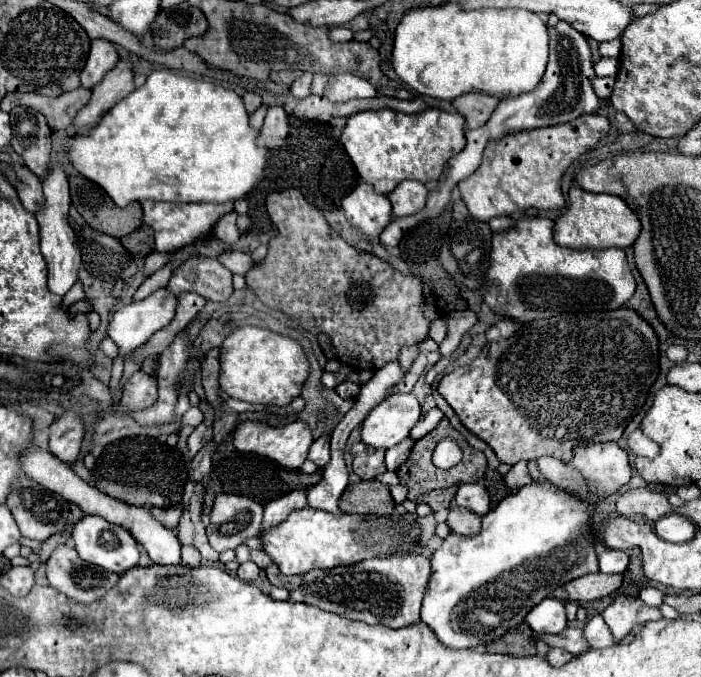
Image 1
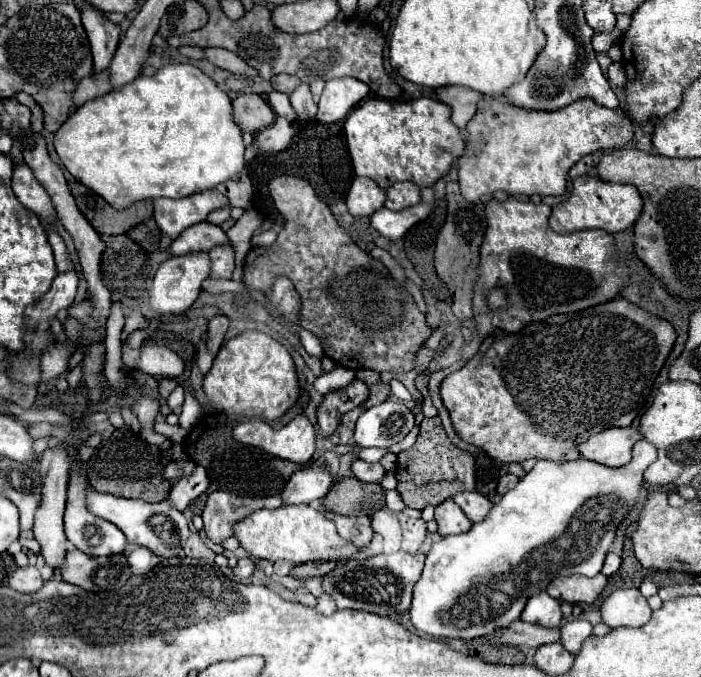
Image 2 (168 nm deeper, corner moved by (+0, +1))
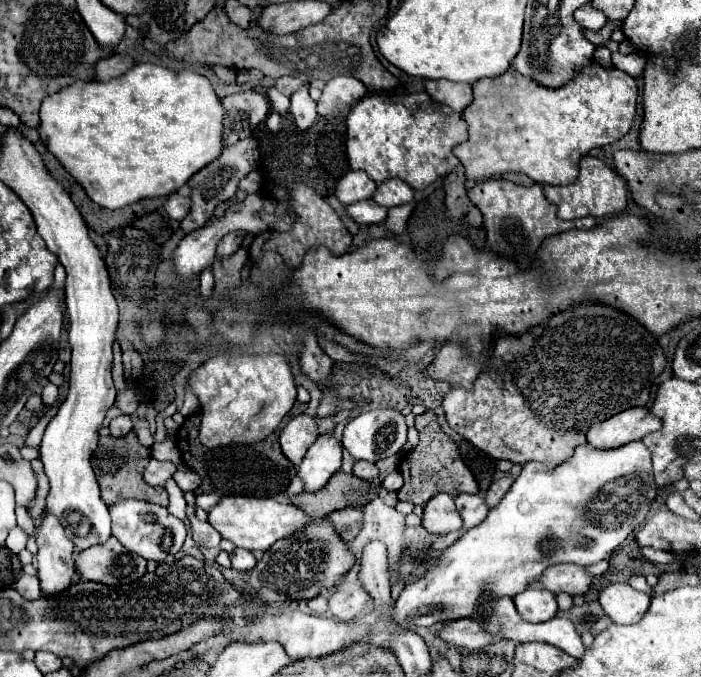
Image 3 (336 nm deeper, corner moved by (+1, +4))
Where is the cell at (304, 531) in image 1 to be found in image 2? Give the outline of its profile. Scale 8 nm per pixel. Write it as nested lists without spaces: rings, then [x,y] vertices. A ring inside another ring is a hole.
[[[305,504],[281,506],[275,510],[255,510],[253,514],[249,514],[249,518],[237,522],[237,526],[233,526],[233,532],[239,540],[239,546],[247,554],[271,562],[287,560],[295,564],[305,564],[311,560],[345,560],[357,552],[357,546],[343,540],[337,534],[335,524],[327,516]]]

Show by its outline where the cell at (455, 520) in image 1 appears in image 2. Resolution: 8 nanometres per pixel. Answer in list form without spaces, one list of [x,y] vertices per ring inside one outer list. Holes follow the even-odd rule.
[[[451,498],[435,506],[435,520],[437,520],[437,532],[441,536],[461,534],[471,528],[471,520]]]

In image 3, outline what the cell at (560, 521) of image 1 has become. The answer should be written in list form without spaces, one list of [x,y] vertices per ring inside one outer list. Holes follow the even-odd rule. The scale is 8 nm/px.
[[[642,441],[628,443],[628,445],[624,445],[624,447],[618,447],[616,451],[600,451],[600,449],[592,449],[592,447],[588,447],[588,445],[580,445],[580,447],[576,447],[574,455],[572,455],[566,463],[558,465],[556,469],[542,467],[540,461],[530,461],[530,463],[524,465],[522,473],[516,477],[516,481],[512,483],[510,491],[502,497],[502,501],[498,503],[498,507],[490,509],[488,517],[486,517],[480,525],[468,529],[456,543],[452,543],[450,547],[446,547],[446,549],[442,551],[438,563],[436,563],[434,567],[430,567],[430,569],[424,573],[424,577],[422,577],[420,581],[414,581],[414,583],[410,583],[410,585],[404,587],[404,591],[400,593],[398,601],[396,601],[394,607],[392,607],[392,619],[394,619],[396,623],[400,623],[402,627],[404,627],[404,623],[406,623],[406,625],[412,625],[412,627],[432,627],[432,625],[436,625],[436,623],[446,623],[446,621],[466,619],[466,617],[468,617],[468,619],[474,619],[478,613],[482,613],[482,611],[480,611],[480,605],[482,605],[482,595],[484,595],[484,593],[490,593],[494,599],[514,597],[514,595],[518,595],[520,591],[528,589],[530,583],[534,583],[534,575],[540,575],[540,573],[544,571],[544,567],[552,567],[552,565],[558,565],[558,563],[578,563],[578,565],[596,563],[596,561],[598,561],[598,549],[586,547],[586,545],[592,545],[592,543],[586,543],[586,537],[582,539],[582,537],[576,535],[576,533],[600,533],[600,561],[602,561],[602,559],[606,559],[606,557],[636,529],[636,525],[642,525],[642,523],[644,523],[644,519],[646,519],[646,515],[648,515],[648,511],[650,511],[650,505],[652,505],[654,497],[656,497],[656,485],[654,485],[654,479],[652,479],[650,451],[646,449],[646,445],[644,445]]]

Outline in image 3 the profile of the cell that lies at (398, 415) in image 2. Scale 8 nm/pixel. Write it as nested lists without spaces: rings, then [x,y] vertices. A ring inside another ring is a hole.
[[[372,409],[372,411],[360,413],[358,417],[354,417],[346,425],[342,443],[352,453],[354,459],[366,459],[366,461],[376,463],[378,459],[396,455],[404,447],[406,431],[408,431],[408,427],[406,427],[404,415],[400,411],[396,411],[396,409]]]

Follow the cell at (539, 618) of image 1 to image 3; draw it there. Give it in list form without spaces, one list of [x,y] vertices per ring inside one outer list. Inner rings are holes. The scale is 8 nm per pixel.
[[[528,587],[528,591],[522,591],[520,595],[516,595],[514,603],[520,617],[528,623],[544,623],[556,617],[556,611],[558,611],[556,597],[550,591],[534,589],[534,587]]]

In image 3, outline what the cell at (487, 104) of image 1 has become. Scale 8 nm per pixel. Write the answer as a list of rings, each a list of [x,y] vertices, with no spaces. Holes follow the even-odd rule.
[[[438,79],[438,81],[424,81],[424,87],[434,101],[452,107],[452,111],[458,115],[462,115],[462,111],[472,103],[470,83],[454,83],[448,79]]]

